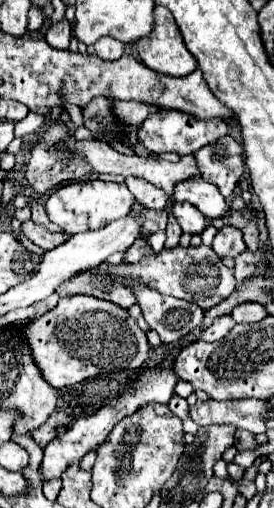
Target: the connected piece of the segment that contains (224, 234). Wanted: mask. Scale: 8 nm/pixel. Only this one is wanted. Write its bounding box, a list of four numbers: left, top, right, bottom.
[212,227,246,259]

